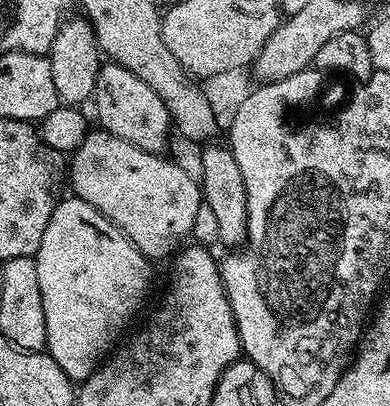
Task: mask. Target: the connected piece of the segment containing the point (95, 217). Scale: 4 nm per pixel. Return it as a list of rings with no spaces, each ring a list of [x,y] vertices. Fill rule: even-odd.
[[[64,197],[57,203],[50,217],[50,225],[46,225],[46,233],[42,233],[42,245],[38,245],[34,258],[38,269],[38,289],[42,292],[42,313],[46,313],[46,354],[54,361],[58,361],[58,369],[62,369],[62,373],[66,373],[68,379],[73,381],[89,379],[105,356],[117,346],[121,336],[133,326],[132,318],[139,313],[140,306],[143,305],[144,298],[147,297],[148,290],[152,287],[153,264],[130,242],[126,233],[122,233],[110,220],[102,217],[102,213],[94,209],[94,205],[86,205],[86,201],[75,197]]]

